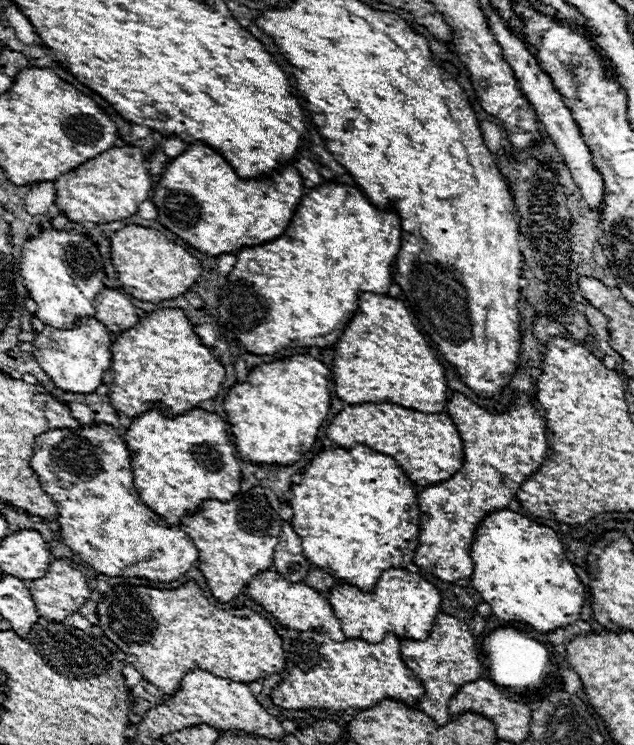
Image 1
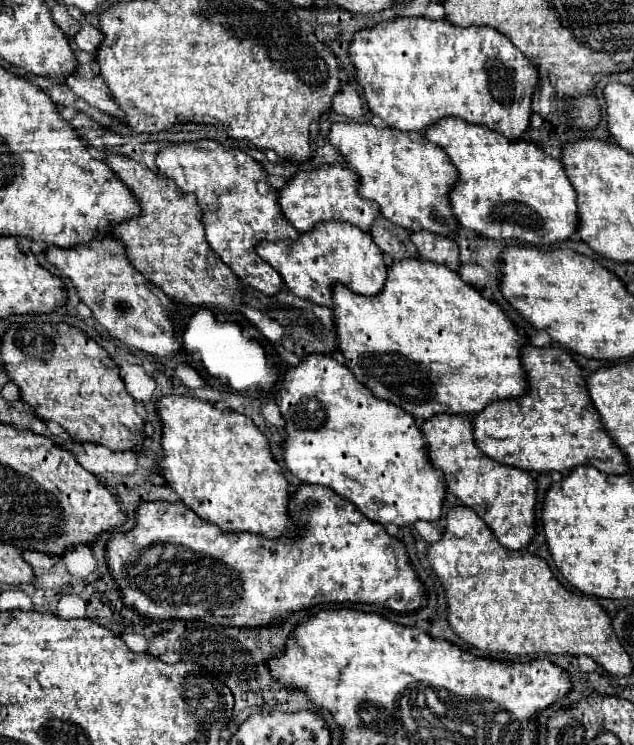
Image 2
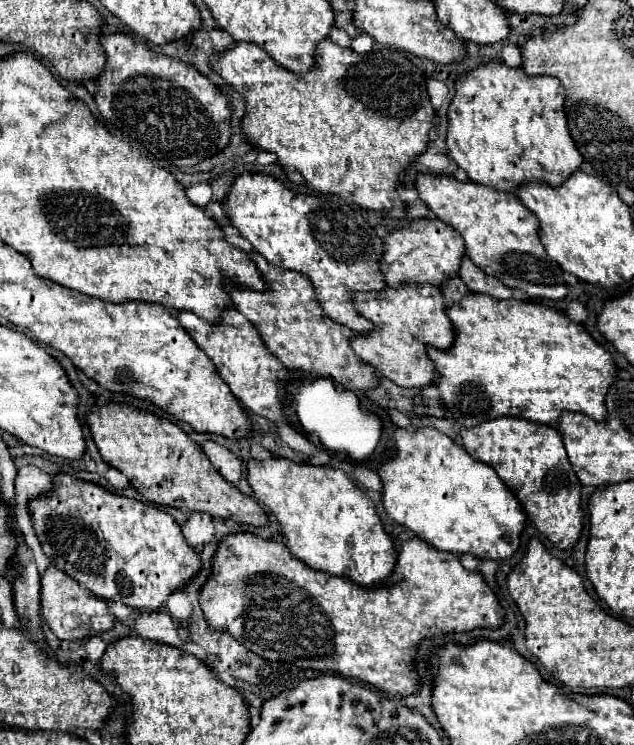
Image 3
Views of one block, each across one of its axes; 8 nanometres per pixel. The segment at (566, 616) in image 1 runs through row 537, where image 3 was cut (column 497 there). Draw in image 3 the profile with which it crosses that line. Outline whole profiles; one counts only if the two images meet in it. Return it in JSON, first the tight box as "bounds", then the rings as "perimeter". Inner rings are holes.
{"bounds":[376,426,526,560],"perimeter":[[[424,426],[424,428],[414,428],[414,430],[410,430],[410,432],[408,432],[406,428],[394,428],[394,448],[396,448],[394,458],[386,458],[386,460],[378,466],[378,470],[376,470],[378,476],[380,476],[380,480],[382,480],[382,506],[384,506],[386,514],[388,514],[394,522],[406,526],[406,528],[412,530],[418,538],[424,538],[428,544],[436,546],[438,550],[452,552],[452,554],[464,554],[464,552],[466,552],[466,554],[472,554],[472,556],[478,556],[478,558],[492,558],[492,560],[498,560],[498,558],[508,558],[508,556],[512,556],[512,554],[518,550],[520,532],[522,532],[522,528],[524,528],[526,514],[524,514],[524,510],[520,508],[520,504],[518,504],[516,496],[512,494],[512,490],[498,478],[498,474],[496,474],[490,466],[482,464],[480,460],[470,458],[470,454],[466,454],[466,450],[464,450],[462,446],[458,446],[458,444],[456,444],[454,440],[450,440],[446,434],[442,434],[442,432],[434,430],[434,428],[428,428],[428,426]]]}

